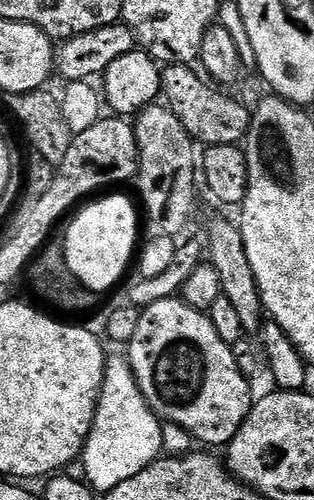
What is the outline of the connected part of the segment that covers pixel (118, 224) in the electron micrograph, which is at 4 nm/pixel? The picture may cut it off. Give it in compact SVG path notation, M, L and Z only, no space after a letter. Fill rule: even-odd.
M120 191L113 193L116 193L113 197L101 196L99 199L89 200L79 210L81 213L69 223L68 234L63 234L62 237L70 271L74 271L77 279L97 295L103 295L107 289L112 289L119 283L128 264L131 261L133 264L134 254L138 249L136 209L132 206L131 199L123 197ZM100 199L101 201L96 201Z

